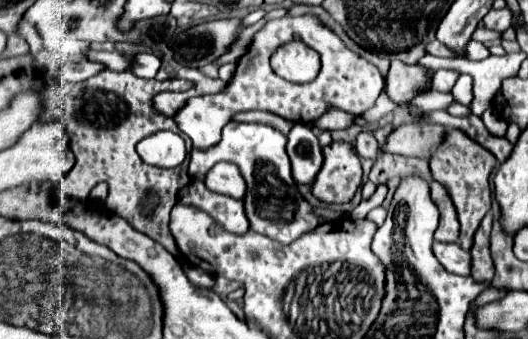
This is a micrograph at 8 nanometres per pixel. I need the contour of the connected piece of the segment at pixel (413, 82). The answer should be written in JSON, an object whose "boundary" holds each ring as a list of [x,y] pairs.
{"boundary":[[[391,61],[385,85],[385,93],[389,95],[389,99],[393,99],[395,103],[403,103],[421,93],[423,87],[427,87],[427,77],[421,65],[405,65],[399,61]]]}

